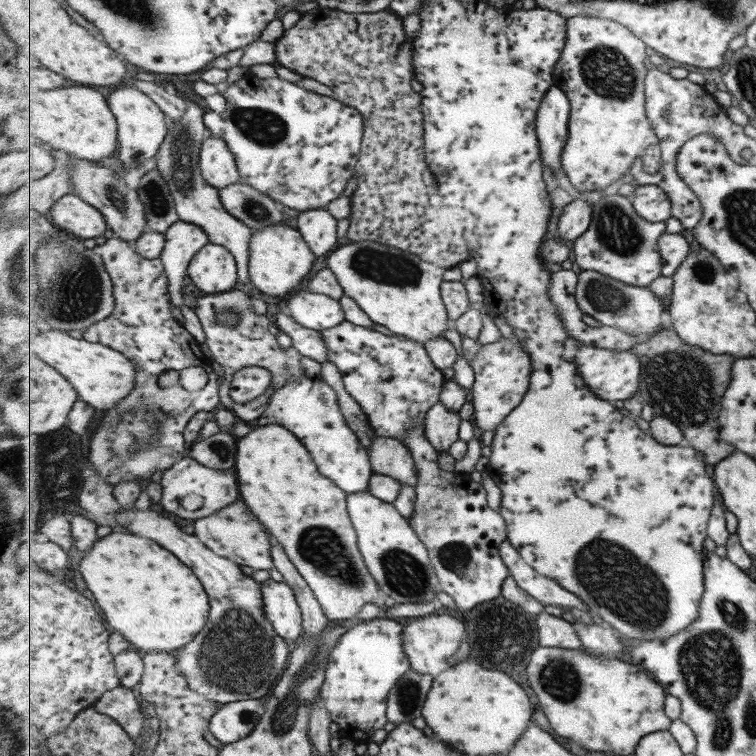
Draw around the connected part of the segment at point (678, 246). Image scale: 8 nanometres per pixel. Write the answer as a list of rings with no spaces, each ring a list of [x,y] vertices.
[[[666,233],[660,238],[659,257],[663,258],[661,276],[674,277],[679,266],[687,259],[691,252],[691,244],[681,234]]]

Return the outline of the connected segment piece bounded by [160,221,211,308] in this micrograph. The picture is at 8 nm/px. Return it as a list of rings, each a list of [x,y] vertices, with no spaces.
[[[175,222],[165,233],[167,244],[161,253],[163,268],[169,280],[169,302],[180,307],[183,300],[185,278],[189,277],[190,262],[194,261],[199,250],[209,245],[211,240],[202,227],[189,222]]]

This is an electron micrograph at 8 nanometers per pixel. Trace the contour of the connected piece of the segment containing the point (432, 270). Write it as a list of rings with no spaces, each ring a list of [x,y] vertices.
[[[351,241],[351,244],[335,247],[325,257],[344,294],[356,301],[373,323],[383,325],[395,335],[425,344],[444,338],[447,322],[454,326],[442,297],[445,268],[379,242]]]

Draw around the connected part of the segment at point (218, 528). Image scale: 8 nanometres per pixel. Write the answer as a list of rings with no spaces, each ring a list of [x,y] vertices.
[[[235,502],[235,506],[227,506],[227,510],[197,520],[195,534],[199,534],[199,538],[203,538],[207,546],[211,546],[211,550],[225,558],[234,559],[241,566],[250,566],[255,571],[271,570],[274,567],[271,534],[245,502]]]

